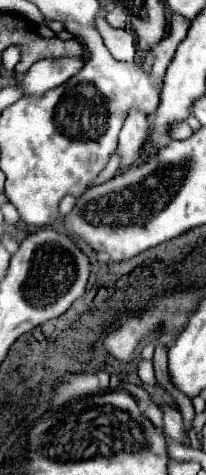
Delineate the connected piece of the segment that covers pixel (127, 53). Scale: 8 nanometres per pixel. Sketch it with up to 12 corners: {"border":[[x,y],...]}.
{"border":[[97,18],[105,46],[113,58],[135,62],[135,40],[127,30]]}

